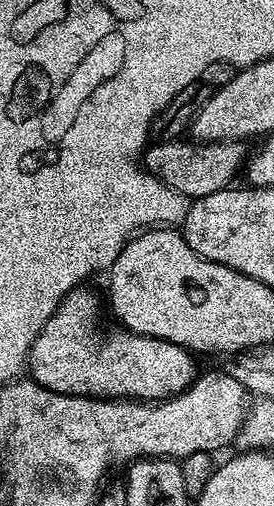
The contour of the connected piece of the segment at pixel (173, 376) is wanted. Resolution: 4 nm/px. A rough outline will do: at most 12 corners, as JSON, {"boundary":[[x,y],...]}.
{"boundary":[[72,291],[29,350],[60,395],[156,401],[193,384],[189,348],[116,329]]}

